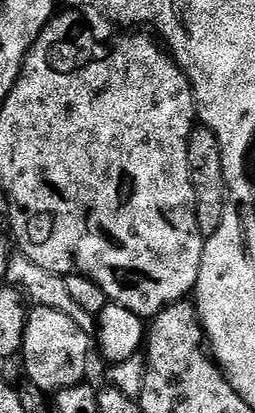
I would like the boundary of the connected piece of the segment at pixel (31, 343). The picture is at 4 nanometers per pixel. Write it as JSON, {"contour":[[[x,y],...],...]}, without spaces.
{"contour":[[[36,305],[28,312],[21,360],[27,368],[26,380],[37,383],[48,395],[61,389],[84,384],[87,356],[93,353],[93,341],[67,314],[50,305]]]}

